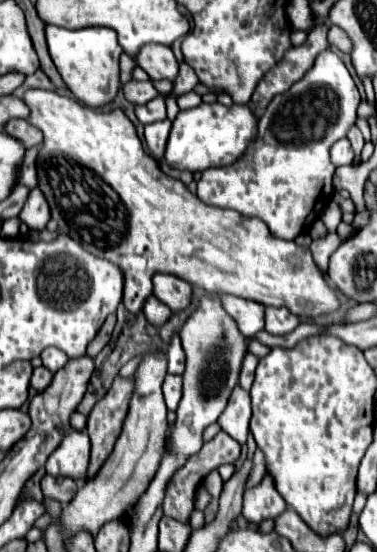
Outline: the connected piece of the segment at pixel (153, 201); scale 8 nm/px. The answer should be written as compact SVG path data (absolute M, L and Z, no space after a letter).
M26 90L22 100L30 108L28 122L44 134L36 168L38 188L50 204L52 218L58 222L58 228L82 244L82 248L94 256L108 258L122 268L122 302L132 314L140 312L146 298L152 294L152 276L156 272L174 274L210 294L234 294L264 306L286 306L296 316L316 318L340 308L338 294L324 280L310 248L272 236L268 226L258 218L244 220L234 210L222 210L200 202L180 180L162 174L156 160L144 152L134 124L122 110L114 108L110 112L98 112L50 90Z

